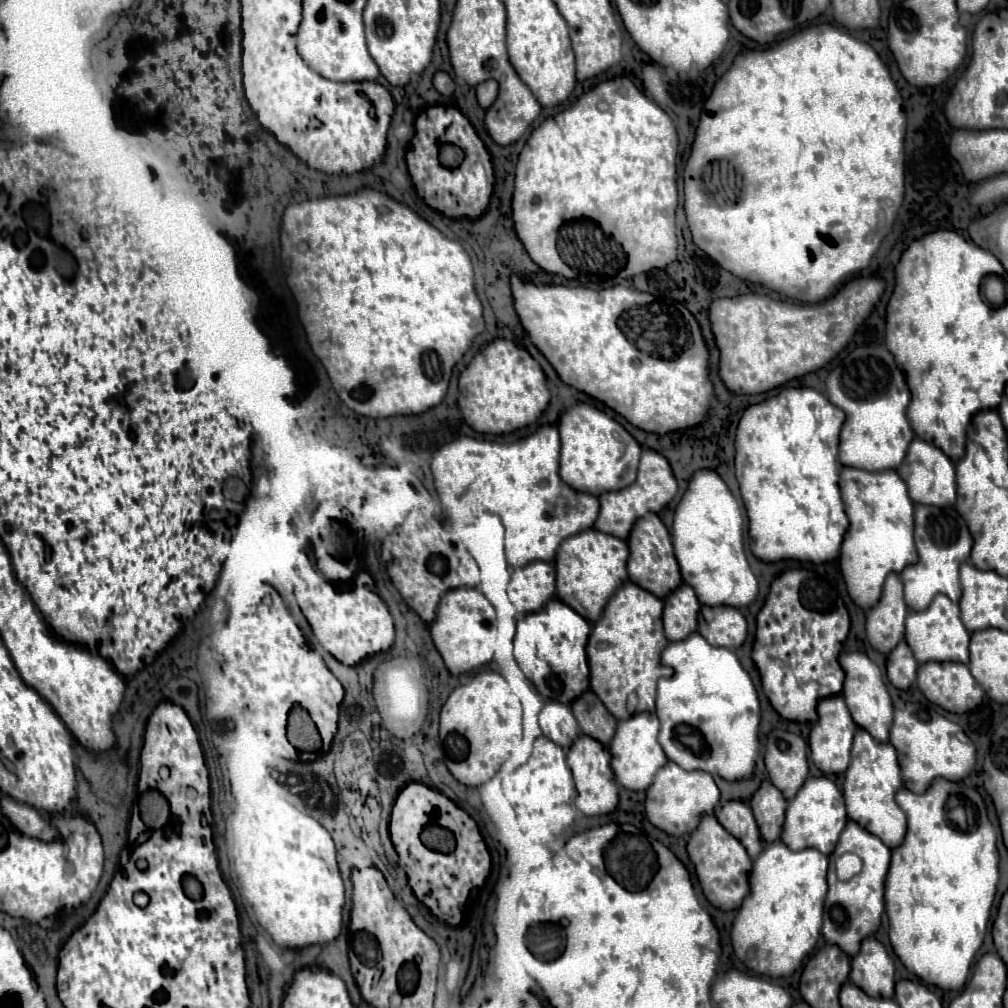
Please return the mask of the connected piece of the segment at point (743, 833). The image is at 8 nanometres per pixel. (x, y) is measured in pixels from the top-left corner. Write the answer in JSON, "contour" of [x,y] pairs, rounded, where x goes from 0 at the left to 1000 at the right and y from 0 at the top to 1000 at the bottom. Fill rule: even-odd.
{"contour":[[[722,795],[714,807],[710,807],[714,818],[718,818],[718,822],[722,822],[722,826],[726,826],[742,844],[742,848],[746,852],[750,852],[756,842],[758,842],[758,836],[754,832],[754,826],[752,826],[752,818],[748,814],[748,809],[746,809],[746,803],[742,801],[742,797],[736,797],[736,795]]]}

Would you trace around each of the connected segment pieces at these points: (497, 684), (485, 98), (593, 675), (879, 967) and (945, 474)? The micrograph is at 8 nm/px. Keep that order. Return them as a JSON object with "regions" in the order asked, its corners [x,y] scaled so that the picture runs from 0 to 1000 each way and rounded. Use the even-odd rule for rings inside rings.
{"regions":[[[[486,664],[471,669],[466,678],[446,688],[437,705],[437,735],[442,761],[462,781],[476,781],[486,775],[518,735],[518,699],[502,674]]],[[[484,78],[480,82],[476,82],[472,86],[472,96],[478,108],[484,108],[484,104],[488,104],[488,100],[492,100],[492,92],[494,92],[494,82],[490,78]]],[[[623,576],[607,590],[583,634],[581,646],[585,660],[585,684],[595,691],[595,695],[613,715],[625,711],[621,705],[621,693],[627,688],[633,691],[631,707],[649,705],[651,678],[655,672],[667,668],[655,658],[655,648],[663,640],[655,616],[657,604],[657,594]]],[[[859,930],[853,945],[845,949],[843,973],[863,989],[887,989],[887,955],[867,930]]],[[[907,436],[899,455],[895,457],[895,461],[891,463],[893,473],[897,475],[897,479],[901,481],[901,491],[905,493],[907,499],[915,499],[915,501],[933,501],[933,503],[942,503],[948,497],[948,473],[946,473],[946,459],[935,449],[935,445],[931,445],[929,441],[915,438],[915,436]]]]}

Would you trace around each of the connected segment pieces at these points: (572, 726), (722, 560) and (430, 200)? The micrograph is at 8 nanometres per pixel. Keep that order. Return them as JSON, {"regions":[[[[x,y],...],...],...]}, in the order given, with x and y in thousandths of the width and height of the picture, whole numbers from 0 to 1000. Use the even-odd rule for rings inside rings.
{"regions":[[[[542,697],[536,705],[536,723],[558,743],[565,743],[573,731],[573,719],[567,703],[560,697]]],[[[692,467],[685,479],[683,487],[679,489],[677,497],[671,503],[669,509],[669,521],[667,521],[667,539],[669,549],[675,561],[675,568],[681,580],[687,580],[690,590],[694,592],[696,600],[722,600],[728,604],[744,600],[752,590],[752,576],[740,557],[738,551],[738,539],[736,539],[736,511],[732,505],[730,495],[722,487],[720,479],[710,471],[708,467]]],[[[433,104],[433,106],[425,106],[415,114],[413,134],[407,140],[403,162],[415,193],[421,197],[423,203],[440,211],[442,215],[472,217],[476,215],[476,211],[480,211],[480,207],[484,207],[488,182],[490,182],[486,152],[472,134],[468,122],[452,106]],[[440,144],[454,144],[460,150],[460,160],[452,168],[438,166],[435,152],[437,146]]]]}

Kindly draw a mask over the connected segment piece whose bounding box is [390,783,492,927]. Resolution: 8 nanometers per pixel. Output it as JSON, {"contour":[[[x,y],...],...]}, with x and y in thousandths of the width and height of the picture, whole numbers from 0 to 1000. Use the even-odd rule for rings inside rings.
{"contour":[[[407,777],[397,787],[389,801],[387,811],[387,832],[395,846],[395,850],[405,850],[405,858],[399,858],[405,870],[405,878],[413,886],[415,894],[423,896],[427,904],[440,914],[442,918],[456,918],[458,916],[458,896],[466,890],[466,884],[472,880],[478,880],[486,868],[488,852],[486,844],[476,828],[474,818],[470,813],[450,799],[444,791],[440,791],[435,785],[429,785],[423,779]],[[431,814],[437,820],[450,826],[452,838],[444,842],[442,846],[427,842],[419,834],[421,820]]]}

